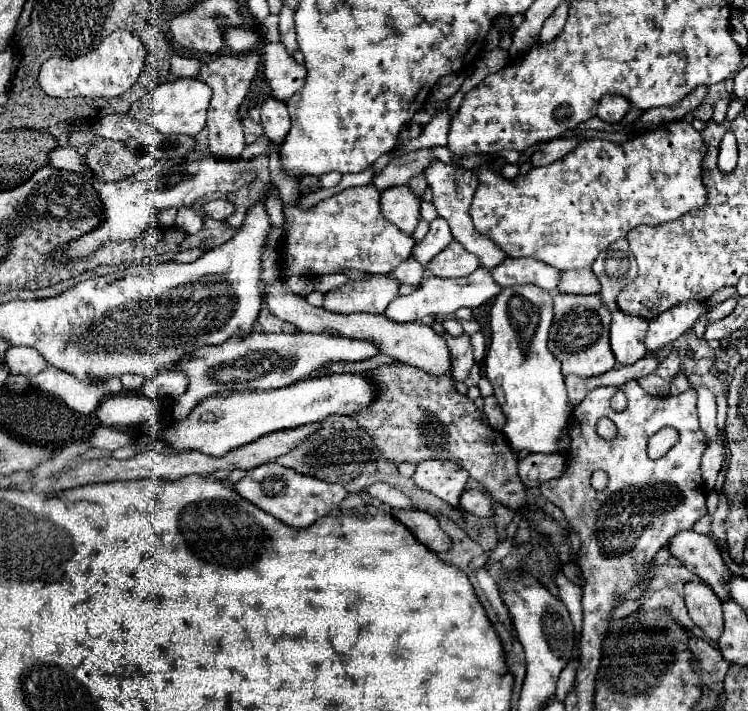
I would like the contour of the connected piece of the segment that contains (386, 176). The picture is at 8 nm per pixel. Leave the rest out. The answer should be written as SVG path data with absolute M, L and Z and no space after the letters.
M419 149L419 151L409 151L405 155L395 157L379 175L373 177L373 185L379 191L385 191L395 185L407 185L411 177L417 177L429 163L433 163L433 153L431 149Z

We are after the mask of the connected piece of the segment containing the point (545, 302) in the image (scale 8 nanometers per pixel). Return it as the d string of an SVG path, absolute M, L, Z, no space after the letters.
M529 283L521 287L507 287L503 289L491 307L491 345L485 357L485 375L495 387L495 397L507 415L507 425L503 427L509 445L517 451L527 449L531 453L555 453L557 439L561 431L567 429L567 411L569 399L561 375L561 361L551 355L547 349L547 337L553 323L553 299L551 293Z

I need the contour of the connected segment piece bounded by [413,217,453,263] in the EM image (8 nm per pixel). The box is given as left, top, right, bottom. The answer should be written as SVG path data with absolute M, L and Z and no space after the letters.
M435 217L431 221L431 227L429 227L429 233L425 235L425 239L413 247L413 253L415 257L421 261L421 263L429 263L439 251L445 249L445 245L449 245L453 241L453 235L449 231L449 225L445 223L445 219L441 217Z

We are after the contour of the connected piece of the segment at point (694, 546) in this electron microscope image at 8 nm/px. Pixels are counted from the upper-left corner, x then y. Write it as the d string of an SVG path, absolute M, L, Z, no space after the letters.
M693 529L673 535L669 539L671 557L679 559L683 567L701 577L721 599L729 599L729 591L725 587L729 579L729 567L725 565L717 545L707 537L699 535Z

